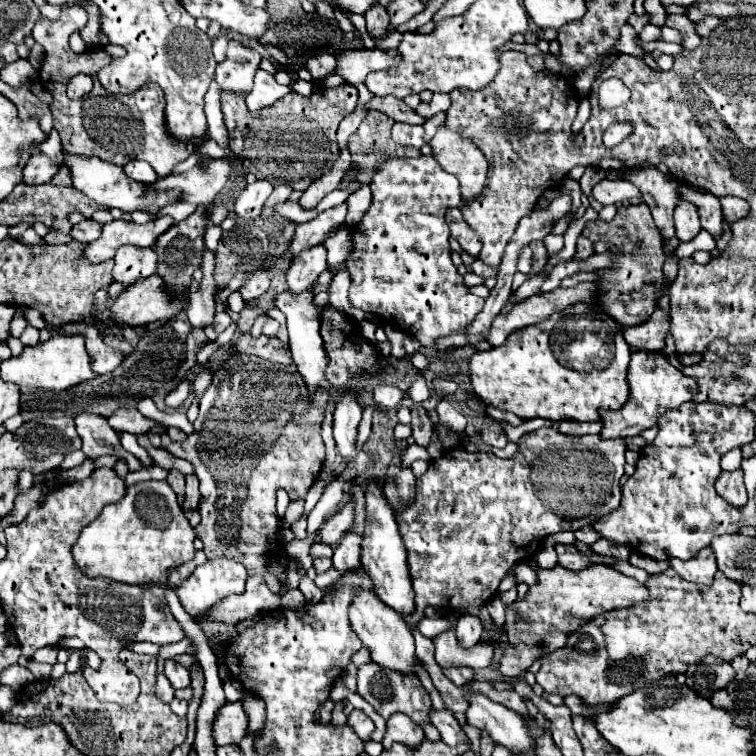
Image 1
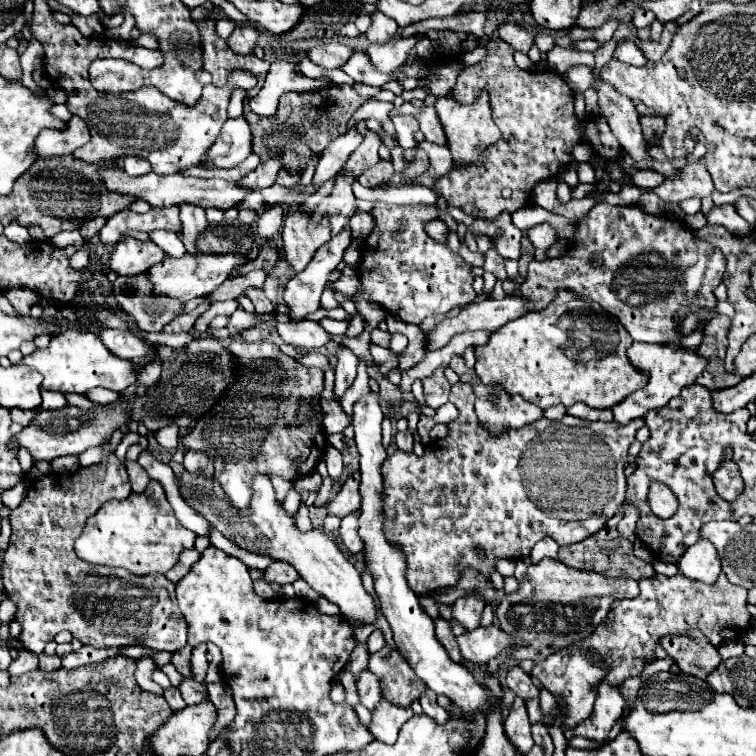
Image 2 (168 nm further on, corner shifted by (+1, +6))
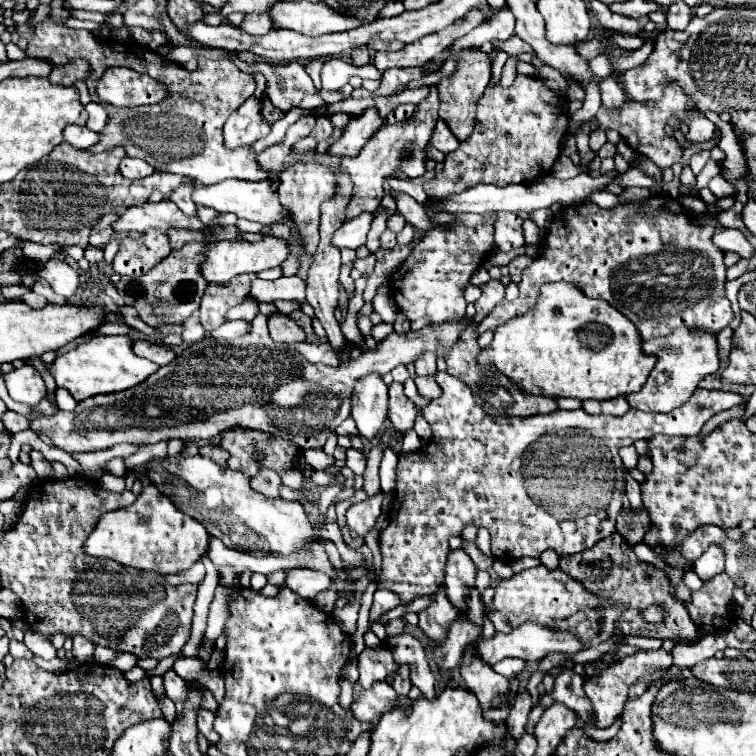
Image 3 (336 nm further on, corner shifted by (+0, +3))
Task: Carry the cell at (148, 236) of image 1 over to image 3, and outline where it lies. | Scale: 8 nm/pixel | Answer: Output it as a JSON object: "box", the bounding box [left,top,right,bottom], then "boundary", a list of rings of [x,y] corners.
{"box":[113,199,203,233],"boundary":[[[163,199],[161,203],[145,203],[141,207],[129,207],[113,223],[115,233],[127,231],[149,231],[159,229],[169,233],[171,229],[203,229],[203,223],[197,217],[185,217],[179,207],[173,207],[171,201]]]}

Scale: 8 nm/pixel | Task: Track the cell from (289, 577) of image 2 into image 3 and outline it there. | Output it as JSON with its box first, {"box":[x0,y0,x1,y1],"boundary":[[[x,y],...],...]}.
{"box":[285,569,331,599],"boundary":[[[287,569],[285,571],[285,585],[301,595],[303,599],[313,599],[319,591],[327,589],[331,583],[331,577],[321,573],[321,571],[313,571],[313,569]]]}

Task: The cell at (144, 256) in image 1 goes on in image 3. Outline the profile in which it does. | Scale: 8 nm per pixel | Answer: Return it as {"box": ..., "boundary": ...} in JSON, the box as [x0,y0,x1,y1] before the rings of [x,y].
{"box":[113,229,171,277],"boundary":[[[151,229],[143,239],[123,239],[121,247],[113,259],[113,271],[127,277],[145,275],[151,267],[163,261],[171,253],[169,239],[157,229]]]}

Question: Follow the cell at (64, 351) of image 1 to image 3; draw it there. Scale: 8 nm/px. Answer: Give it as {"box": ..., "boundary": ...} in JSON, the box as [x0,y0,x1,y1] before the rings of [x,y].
{"box":[49,335,159,401],"boundary":[[[95,335],[87,343],[59,355],[49,365],[49,373],[55,377],[57,387],[71,391],[71,395],[77,401],[83,401],[87,397],[101,395],[101,393],[117,393],[117,391],[131,389],[131,387],[143,383],[157,369],[159,369],[159,365],[155,365],[147,359],[141,359],[131,351],[129,335],[121,335],[121,337]]]}

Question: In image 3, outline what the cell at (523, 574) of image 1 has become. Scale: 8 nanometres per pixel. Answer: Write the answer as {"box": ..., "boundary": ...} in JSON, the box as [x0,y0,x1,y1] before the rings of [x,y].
{"box":[477,529,495,559],"boundary":[[[479,529],[479,533],[477,533],[477,547],[479,547],[485,555],[489,555],[491,559],[495,559],[495,555],[493,555],[493,551],[491,551],[489,531],[487,531],[487,529]]]}

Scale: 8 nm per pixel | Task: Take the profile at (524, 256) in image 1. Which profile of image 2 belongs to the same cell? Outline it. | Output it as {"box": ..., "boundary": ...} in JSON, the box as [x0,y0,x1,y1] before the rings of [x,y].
{"box":[464,212,522,260],"boundary":[[[502,212],[498,218],[492,218],[492,220],[474,220],[474,218],[468,218],[464,220],[468,222],[468,228],[476,228],[490,236],[492,242],[494,242],[494,248],[500,252],[500,256],[508,258],[508,260],[518,260],[520,258],[520,238],[522,238],[522,232],[512,224],[512,218],[508,212]]]}

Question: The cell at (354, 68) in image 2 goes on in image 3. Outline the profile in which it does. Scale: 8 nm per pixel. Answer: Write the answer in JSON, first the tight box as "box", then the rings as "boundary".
{"box":[351,47,371,67],"boundary":[[[357,47],[357,49],[353,49],[353,51],[351,51],[351,61],[353,61],[353,65],[357,65],[357,67],[369,65],[369,63],[371,63],[371,55],[369,55],[367,47]]]}

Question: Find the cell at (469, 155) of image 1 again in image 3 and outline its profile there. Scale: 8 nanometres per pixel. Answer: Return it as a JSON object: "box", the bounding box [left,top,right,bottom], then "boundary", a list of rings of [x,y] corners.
{"box":[437,49,491,141],"boundary":[[[465,49],[465,51],[457,53],[457,57],[459,57],[457,71],[449,79],[439,81],[439,85],[437,85],[439,101],[441,101],[439,117],[449,125],[451,133],[459,141],[465,141],[473,133],[473,119],[477,113],[477,103],[491,79],[491,59],[487,53],[483,53],[479,49]]]}

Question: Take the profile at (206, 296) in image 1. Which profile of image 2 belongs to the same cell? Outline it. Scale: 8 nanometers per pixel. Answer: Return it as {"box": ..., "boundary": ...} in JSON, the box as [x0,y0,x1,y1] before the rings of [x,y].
{"box":[180,204,208,254],"boundary":[[[182,204],[180,206],[180,220],[182,220],[182,242],[186,246],[188,252],[196,254],[198,248],[194,246],[196,238],[206,230],[208,226],[208,220],[204,216],[204,208],[200,206],[192,206],[192,204]]]}

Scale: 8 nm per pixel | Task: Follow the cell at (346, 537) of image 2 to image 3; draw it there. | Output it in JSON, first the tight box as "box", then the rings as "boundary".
{"box":[345,493,381,537],"boundary":[[[381,493],[353,503],[345,517],[347,517],[347,529],[355,535],[355,537],[365,537],[377,523],[377,517],[381,515]]]}

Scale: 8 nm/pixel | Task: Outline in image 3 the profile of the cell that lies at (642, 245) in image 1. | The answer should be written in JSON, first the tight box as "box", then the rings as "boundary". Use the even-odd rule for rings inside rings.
{"box":[477,195,733,341],"boundary":[[[659,195],[659,197],[651,197],[651,199],[643,201],[643,203],[623,203],[623,205],[617,205],[617,207],[613,207],[613,209],[601,209],[599,205],[595,205],[595,203],[591,203],[591,201],[585,201],[585,203],[581,203],[581,205],[567,207],[567,209],[563,209],[559,215],[555,215],[555,219],[551,221],[551,225],[549,225],[549,229],[547,229],[547,233],[545,233],[545,241],[543,241],[543,243],[545,243],[545,249],[541,251],[541,255],[539,255],[529,267],[525,267],[523,279],[521,279],[521,283],[519,283],[519,297],[517,297],[515,301],[505,301],[505,303],[497,305],[497,307],[483,319],[483,323],[477,327],[477,333],[495,331],[499,325],[503,325],[503,323],[507,323],[507,321],[511,321],[511,319],[515,319],[515,317],[519,317],[519,315],[525,315],[527,311],[533,311],[533,307],[537,305],[539,287],[541,287],[543,283],[549,283],[549,281],[567,281],[567,283],[575,285],[577,289],[581,289],[581,291],[583,291],[587,297],[591,297],[591,299],[609,301],[611,307],[615,307],[617,311],[621,311],[625,317],[629,317],[629,319],[633,321],[633,325],[637,327],[637,331],[639,331],[639,335],[641,335],[643,341],[657,339],[657,337],[667,337],[667,335],[671,335],[677,327],[703,329],[703,331],[709,331],[709,333],[715,333],[715,335],[717,335],[723,327],[727,327],[727,325],[733,321],[731,303],[729,303],[729,299],[725,297],[725,271],[727,271],[727,267],[725,267],[725,263],[723,263],[723,251],[721,251],[719,247],[715,247],[713,241],[711,241],[711,235],[713,235],[713,231],[715,231],[717,225],[719,225],[717,221],[705,219],[705,223],[703,223],[701,227],[697,227],[697,223],[693,223],[693,219],[689,221],[689,217],[685,215],[685,209],[683,209],[677,201],[673,201],[673,199],[669,199],[669,197],[665,197],[665,201],[663,201],[661,195]],[[647,267],[683,267],[683,271],[681,271],[679,275],[663,275],[663,273],[651,273],[651,271],[647,271]]]}

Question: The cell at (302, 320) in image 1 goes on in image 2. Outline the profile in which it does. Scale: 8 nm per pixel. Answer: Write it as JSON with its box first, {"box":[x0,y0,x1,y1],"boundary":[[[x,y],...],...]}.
{"box":[284,228,352,322],"boundary":[[[344,228],[340,234],[332,236],[326,244],[322,244],[322,246],[316,250],[312,262],[310,262],[300,274],[296,274],[296,276],[286,284],[286,288],[284,288],[284,302],[290,306],[290,310],[292,310],[290,316],[292,316],[294,322],[304,320],[306,314],[310,314],[310,312],[314,312],[314,310],[320,308],[320,296],[322,296],[324,286],[326,286],[326,282],[328,282],[328,274],[342,262],[344,252],[348,250],[350,242],[352,242],[352,230],[350,230],[350,228]]]}

